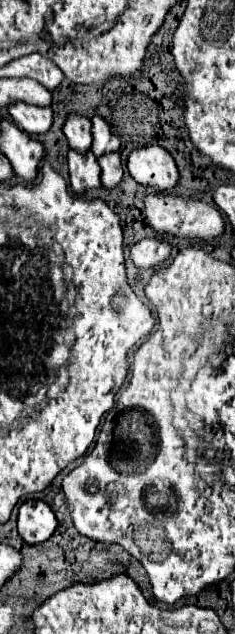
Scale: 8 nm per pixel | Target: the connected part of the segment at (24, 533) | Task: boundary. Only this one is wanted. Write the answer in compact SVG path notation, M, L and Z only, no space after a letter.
M27 500L19 506L19 536L27 544L45 542L57 528L57 518L53 510L41 500Z

